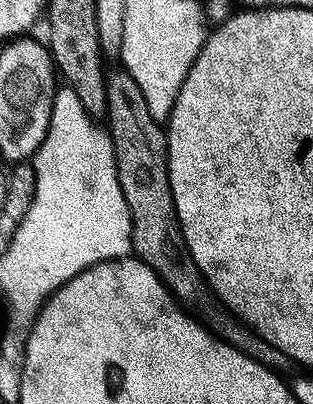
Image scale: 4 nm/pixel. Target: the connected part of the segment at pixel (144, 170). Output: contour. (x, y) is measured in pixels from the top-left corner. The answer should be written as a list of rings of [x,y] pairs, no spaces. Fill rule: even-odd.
[[[109,70],[106,75],[105,91],[108,94],[106,123],[109,123],[107,126],[112,136],[118,185],[122,185],[122,197],[126,197],[126,205],[130,209],[132,218],[132,245],[135,254],[140,262],[154,269],[154,273],[168,286],[168,290],[180,300],[181,304],[187,305],[197,316],[203,317],[207,326],[219,338],[269,369],[289,366],[290,360],[282,349],[268,342],[267,335],[261,335],[244,316],[233,311],[208,286],[203,273],[198,269],[180,228],[170,189],[168,137],[165,128],[157,123],[150,113],[150,105],[146,105],[146,97],[138,85],[135,74],[131,70],[123,70],[112,72]]]

